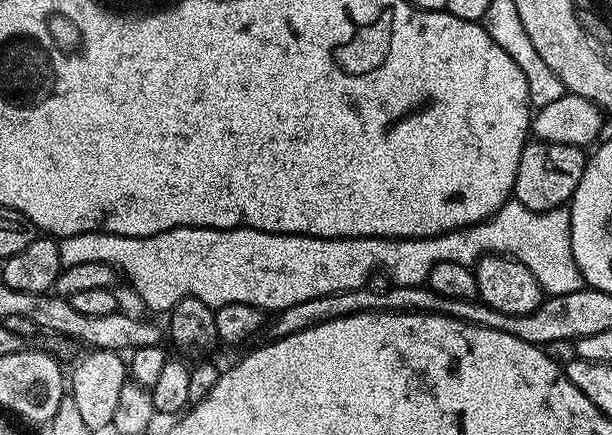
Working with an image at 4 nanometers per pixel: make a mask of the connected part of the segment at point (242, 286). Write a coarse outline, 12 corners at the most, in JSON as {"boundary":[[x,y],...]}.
{"boundary":[[509,200],[433,238],[311,238],[175,226],[59,239],[61,264],[275,312],[385,274],[505,254],[545,295],[585,289],[571,209]]}

